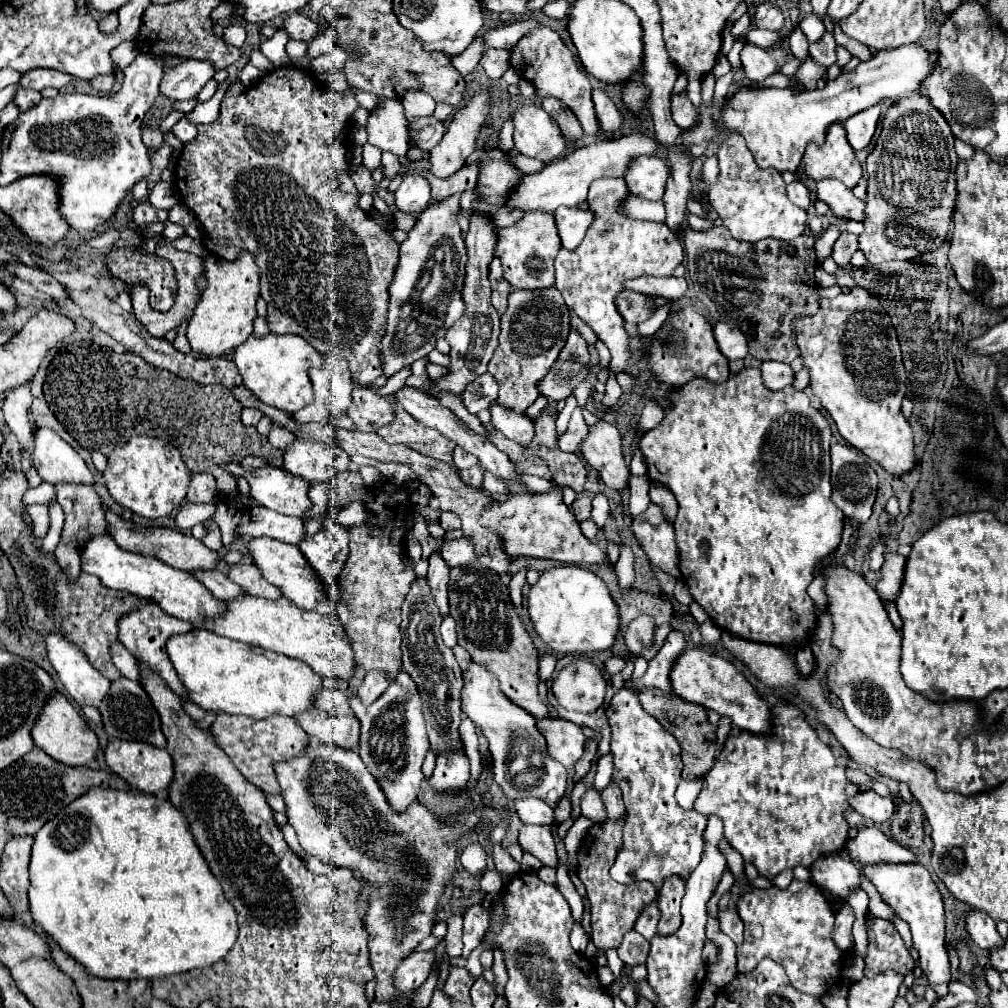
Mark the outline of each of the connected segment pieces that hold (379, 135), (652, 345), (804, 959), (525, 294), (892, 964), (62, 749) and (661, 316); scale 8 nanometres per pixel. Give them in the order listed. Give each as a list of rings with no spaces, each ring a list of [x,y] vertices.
[[[383,98],[383,106],[371,112],[365,128],[369,134],[369,144],[377,146],[383,152],[407,154],[409,136],[401,102]]]
[[[691,306],[677,308],[675,316],[663,324],[663,328],[649,342],[649,366],[655,376],[663,382],[675,382],[673,386],[685,386],[695,378],[707,378],[711,382],[727,382],[729,380],[729,360],[723,358],[717,348],[713,326],[709,320],[695,312]]]
[[[793,878],[785,890],[777,886],[769,890],[747,890],[739,898],[739,916],[745,922],[745,942],[737,948],[737,972],[751,972],[761,958],[771,958],[785,968],[791,984],[799,992],[815,998],[821,998],[833,984],[841,982],[847,952],[831,938],[835,912],[815,884]]]
[[[511,290],[507,314],[501,318],[499,346],[487,366],[487,372],[499,382],[497,402],[501,406],[519,414],[527,412],[527,408],[539,398],[539,382],[559,358],[569,330],[569,310],[559,290]]]
[[[873,918],[873,928],[869,934],[869,952],[865,958],[865,976],[873,978],[883,970],[895,970],[907,974],[913,970],[913,958],[895,930],[893,922],[883,918]]]
[[[55,694],[51,702],[43,708],[43,714],[39,716],[39,722],[31,730],[35,746],[39,746],[43,752],[47,752],[53,760],[65,764],[65,766],[89,766],[99,748],[99,740],[95,732],[87,726],[87,722],[79,716],[79,712],[71,706],[71,702],[63,694]]]
[[[667,303],[666,305],[658,309],[649,320],[638,324],[638,333],[644,337],[652,336],[653,334],[655,334],[666,320],[667,314],[671,311],[671,308],[671,303]]]

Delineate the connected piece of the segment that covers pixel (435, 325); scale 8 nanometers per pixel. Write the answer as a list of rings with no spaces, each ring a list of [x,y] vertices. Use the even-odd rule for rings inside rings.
[[[459,196],[431,202],[409,230],[407,240],[401,244],[399,266],[391,282],[387,334],[381,342],[385,376],[393,376],[415,360],[425,358],[435,348],[437,338],[443,338],[465,314],[461,290],[469,256],[459,228],[459,210]]]

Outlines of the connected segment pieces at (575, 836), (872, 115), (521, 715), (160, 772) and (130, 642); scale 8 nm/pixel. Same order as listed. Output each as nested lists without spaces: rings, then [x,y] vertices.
[[[577,818],[577,822],[571,826],[571,830],[567,832],[567,838],[565,838],[565,846],[567,846],[567,852],[569,852],[569,858],[571,858],[571,864],[575,868],[577,864],[577,848],[579,848],[579,842],[585,838],[585,834],[589,832],[589,828],[593,826],[595,822],[591,822],[589,818]]]
[[[873,106],[871,110],[863,110],[863,114],[855,114],[855,118],[847,122],[847,140],[853,146],[853,150],[863,150],[871,142],[879,114],[881,108]]]
[[[471,662],[469,668],[463,672],[463,690],[461,690],[461,700],[463,700],[463,714],[473,720],[477,728],[481,728],[483,736],[489,742],[489,752],[493,758],[493,774],[495,782],[501,786],[503,794],[511,800],[519,800],[519,790],[507,782],[507,754],[511,754],[511,738],[515,734],[527,734],[527,738],[535,738],[535,746],[543,746],[547,750],[547,742],[543,740],[543,734],[537,728],[537,720],[517,704],[513,704],[501,690],[499,690],[499,680],[495,678],[493,672],[483,668],[481,664]]]
[[[113,740],[105,750],[105,762],[115,774],[119,774],[133,788],[139,788],[145,794],[159,794],[159,792],[167,790],[167,786],[173,782],[173,758],[171,758],[171,754],[167,754],[165,748],[157,748],[153,744]]]
[[[149,604],[149,606],[145,606],[145,608],[141,606],[139,610],[125,614],[125,616],[119,620],[119,642],[121,642],[139,662],[143,662],[143,664],[149,666],[151,670],[155,670],[155,672],[167,682],[167,686],[169,686],[177,696],[189,698],[189,692],[185,690],[183,682],[181,682],[179,676],[177,676],[177,670],[173,668],[173,664],[171,664],[171,660],[169,660],[169,656],[167,656],[165,644],[167,644],[167,640],[169,640],[171,636],[175,636],[175,634],[187,634],[187,632],[191,632],[191,630],[193,630],[193,626],[191,626],[189,622],[183,622],[183,620],[179,620],[179,618],[173,618],[173,616],[169,616],[167,612],[163,612],[159,606]]]

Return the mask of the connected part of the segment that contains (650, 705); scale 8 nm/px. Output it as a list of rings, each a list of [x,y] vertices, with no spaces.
[[[637,688],[635,694],[637,694],[643,710],[647,714],[655,716],[657,722],[669,734],[673,734],[677,738],[677,742],[683,750],[683,754],[681,754],[683,764],[685,764],[683,766],[683,778],[697,778],[697,776],[703,776],[705,772],[709,772],[709,768],[713,766],[713,760],[717,756],[717,738],[715,738],[715,728],[707,720],[707,714],[699,706],[679,698],[677,694],[663,692],[659,688]]]

